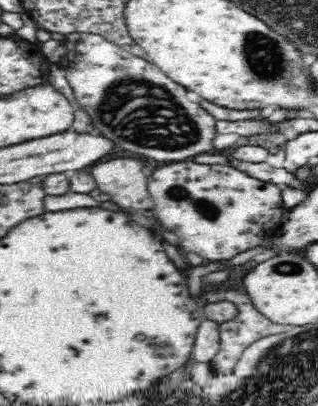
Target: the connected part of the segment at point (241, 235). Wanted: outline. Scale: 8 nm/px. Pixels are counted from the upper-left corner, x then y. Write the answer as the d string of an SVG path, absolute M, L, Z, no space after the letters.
M175 162L169 166L157 168L149 176L149 194L155 200L155 222L161 222L165 230L179 239L179 246L187 252L195 252L204 260L231 260L241 252L247 252L255 246L261 246L278 230L288 210L283 202L282 187L270 182L263 182L237 167L219 164L199 164L199 162Z

